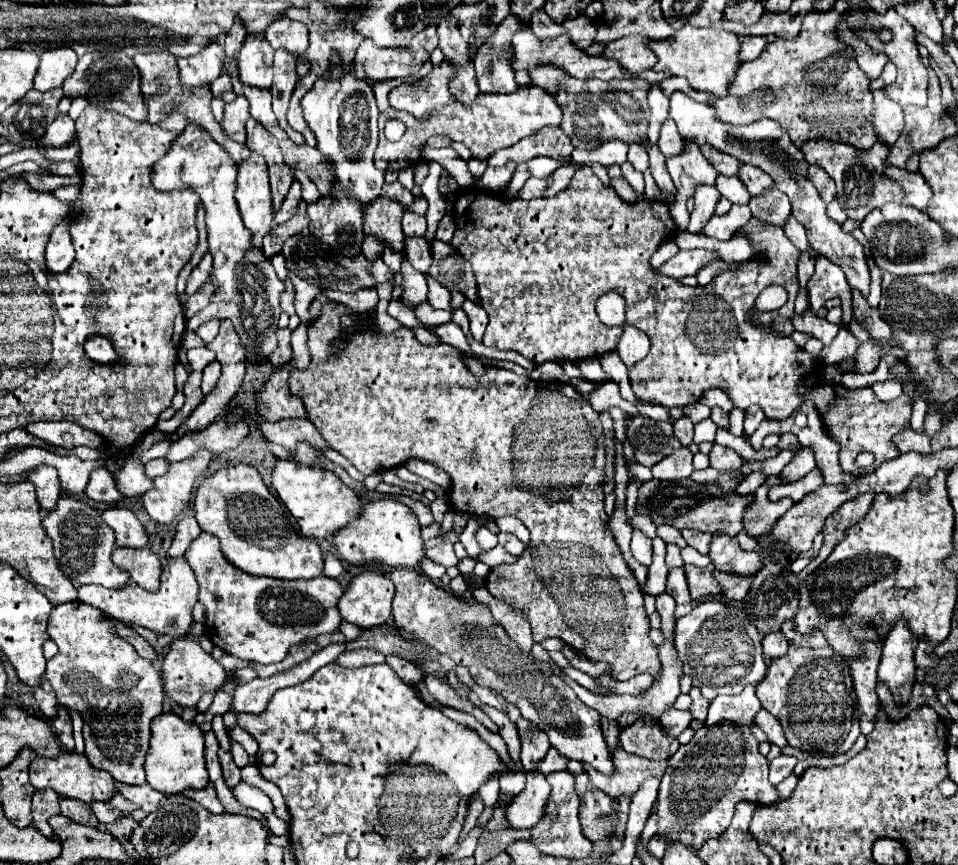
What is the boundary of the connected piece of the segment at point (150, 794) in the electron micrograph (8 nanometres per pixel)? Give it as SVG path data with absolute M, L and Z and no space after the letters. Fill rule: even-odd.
M115 782L115 788L117 788L117 790L119 790L127 800L131 800L133 804L137 804L139 808L141 808L141 806L145 806L145 804L157 806L157 804L165 798L165 794L163 794L163 792L159 792L159 790L151 788L149 784L141 784L141 786L127 786L127 784L119 784L119 782Z

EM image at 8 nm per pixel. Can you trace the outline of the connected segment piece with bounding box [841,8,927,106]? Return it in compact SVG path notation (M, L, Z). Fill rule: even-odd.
M849 8L847 12L843 12L841 16L849 26L861 26L855 28L855 32L859 32L859 36L863 36L863 40L867 40L867 44L871 46L871 50L875 52L883 52L887 54L887 58L895 64L897 68L897 79L893 84L882 88L883 92L893 98L897 104L901 106L925 106L927 104L927 68L919 62L919 52L917 52L917 42L915 42L915 30L911 28L911 24L907 24L907 20L903 20L895 10L887 10L885 14L877 14L871 8ZM885 28L891 32L891 40L889 42L881 42L879 30Z

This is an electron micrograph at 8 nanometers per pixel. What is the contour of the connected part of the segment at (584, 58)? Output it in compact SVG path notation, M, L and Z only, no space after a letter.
M523 28L523 30L517 30L515 36L513 36L513 70L523 70L523 68L537 68L537 66L557 66L561 70L565 70L569 76L573 78L579 78L579 80L593 80L593 78L599 78L599 80L611 80L611 78L631 78L627 72L623 72L619 68L619 64L615 60L607 60L603 56L587 56L583 50L575 48L569 40L569 36L559 36L559 38L553 38L553 40L541 40L537 38L531 28Z

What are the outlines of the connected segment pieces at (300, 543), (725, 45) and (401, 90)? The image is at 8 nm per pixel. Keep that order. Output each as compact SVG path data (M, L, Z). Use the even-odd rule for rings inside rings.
M253 466L221 468L195 494L195 518L203 532L219 538L221 552L239 570L253 576L283 580L311 580L323 572L323 552L317 542L299 534L295 518L269 492Z
M685 24L675 36L657 40L651 44L651 50L657 56L655 72L669 72L671 76L683 76L687 78L689 86L701 92L711 92L715 96L727 94L727 84L731 76L735 74L739 66L739 40L733 32L715 30L715 28L693 28L691 24Z
M443 62L441 68L433 68L423 80L393 88L389 92L391 108L409 112L417 120L431 118L431 112L437 106L445 106L453 100L447 88L447 80L451 74L453 74L453 66Z

